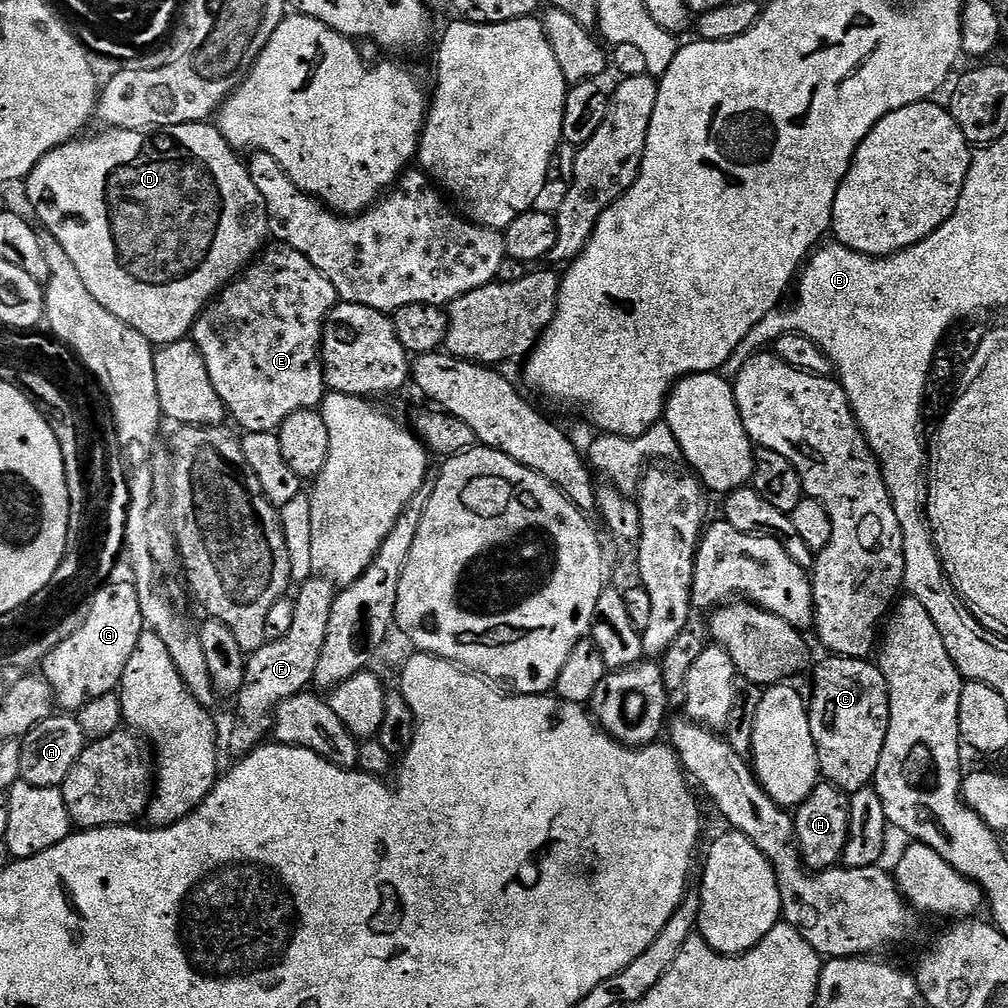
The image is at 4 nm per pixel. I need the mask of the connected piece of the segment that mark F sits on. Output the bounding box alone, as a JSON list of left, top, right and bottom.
[228,578,338,758]

